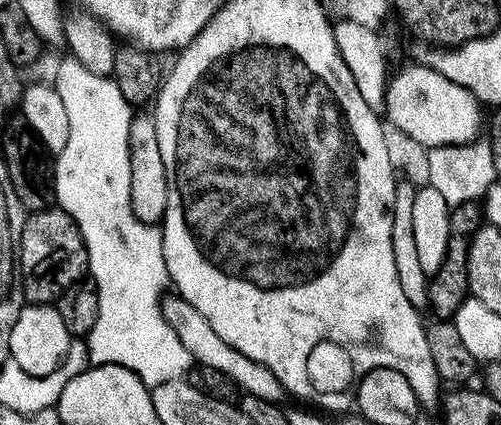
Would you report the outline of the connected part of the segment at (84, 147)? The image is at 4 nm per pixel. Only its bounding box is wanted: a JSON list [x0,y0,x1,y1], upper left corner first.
[52,56,194,390]

